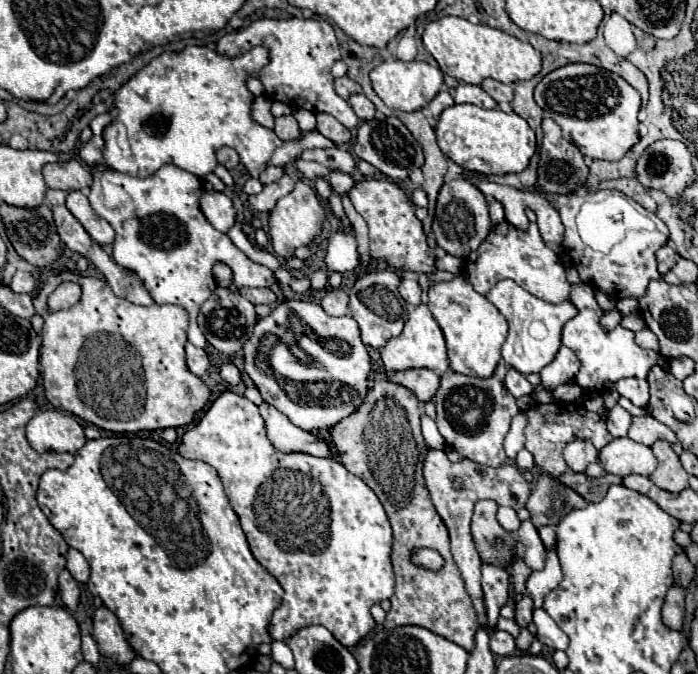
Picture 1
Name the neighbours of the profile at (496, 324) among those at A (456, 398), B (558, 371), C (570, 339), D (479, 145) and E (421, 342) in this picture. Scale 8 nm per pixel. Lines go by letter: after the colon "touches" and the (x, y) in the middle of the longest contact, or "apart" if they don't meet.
A: touches (475, 375)
B: apart
C: apart
D: apart
E: touches (441, 330)

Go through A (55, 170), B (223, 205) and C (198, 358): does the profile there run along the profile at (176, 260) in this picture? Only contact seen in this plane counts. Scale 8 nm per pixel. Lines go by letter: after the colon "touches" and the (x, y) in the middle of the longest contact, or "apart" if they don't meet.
A: touches (91, 180)
B: touches (207, 217)
C: touches (195, 345)

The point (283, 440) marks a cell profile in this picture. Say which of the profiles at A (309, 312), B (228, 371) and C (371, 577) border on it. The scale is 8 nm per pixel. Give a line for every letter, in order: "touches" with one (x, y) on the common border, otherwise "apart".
A: touches (286, 416)
B: apart
C: touches (277, 448)

